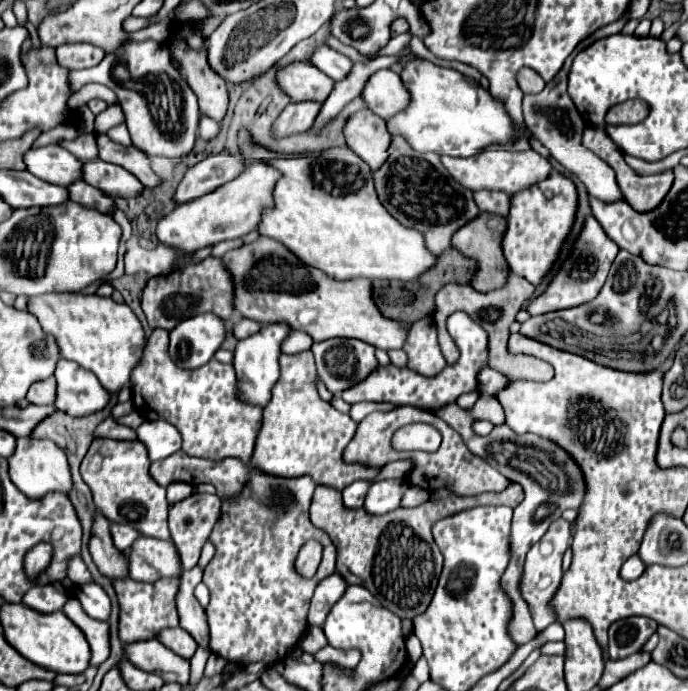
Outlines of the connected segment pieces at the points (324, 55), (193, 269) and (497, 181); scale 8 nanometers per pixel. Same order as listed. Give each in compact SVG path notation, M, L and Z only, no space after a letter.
M319 47L319 51L315 51L311 63L315 67L319 67L325 75L329 75L335 81L345 79L353 69L353 61L349 57L337 53L331 47Z
M185 253L181 259L181 267L175 269L175 273L151 277L147 281L141 297L141 307L151 329L163 327L171 331L183 319L195 317L199 313L215 313L225 321L235 313L235 305L233 305L235 283L223 259L207 257L199 263L193 263L191 259L193 259L193 253Z
M487 147L487 151L481 151L479 155L475 155L471 159L441 157L441 163L463 187L467 187L471 191L489 189L489 191L503 191L507 195L517 195L519 191L525 191L525 189L541 183L553 171L553 165L533 149L515 153L505 147Z

